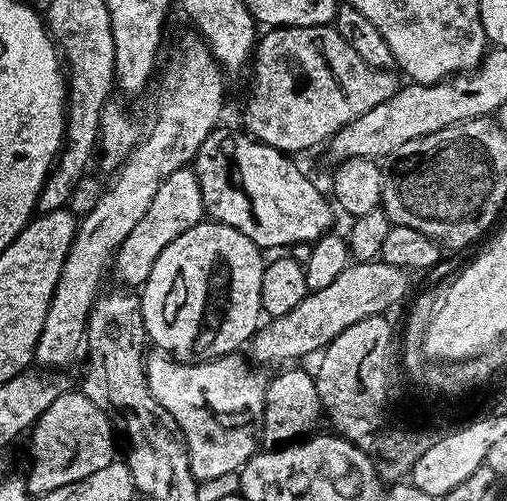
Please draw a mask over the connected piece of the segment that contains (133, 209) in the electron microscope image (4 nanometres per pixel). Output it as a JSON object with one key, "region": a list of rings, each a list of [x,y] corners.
{"region":[[[194,34],[195,36],[183,36],[179,40],[179,57],[175,60],[175,69],[171,72],[171,81],[167,84],[167,97],[163,100],[163,105],[159,108],[159,113],[155,116],[155,121],[151,124],[151,133],[146,133],[145,138],[140,139],[136,144],[135,149],[132,150],[130,155],[127,156],[127,160],[123,163],[122,168],[118,169],[114,173],[111,185],[107,188],[107,193],[96,202],[91,208],[91,213],[87,217],[80,219],[77,224],[77,231],[73,242],[69,246],[69,254],[65,254],[65,266],[61,266],[61,278],[57,278],[57,290],[53,290],[53,298],[49,302],[49,310],[45,314],[45,326],[41,326],[41,338],[37,342],[35,347],[34,363],[43,370],[63,370],[66,364],[71,364],[75,360],[75,355],[80,355],[81,349],[84,347],[87,338],[87,319],[91,313],[91,308],[95,304],[95,297],[99,295],[101,291],[101,285],[99,283],[103,280],[103,271],[108,271],[109,265],[114,261],[115,254],[118,252],[121,242],[125,242],[125,238],[129,238],[129,230],[133,230],[133,226],[137,226],[137,222],[141,222],[141,218],[145,218],[145,210],[149,210],[149,202],[153,202],[153,194],[157,194],[157,186],[161,186],[161,182],[165,182],[165,178],[169,178],[169,174],[173,174],[173,170],[181,170],[188,167],[194,161],[197,150],[201,150],[201,142],[205,142],[205,138],[209,138],[209,134],[214,132],[217,125],[220,123],[219,115],[223,112],[223,79],[225,79],[225,73],[214,52],[211,50],[210,44],[202,35]]]}

